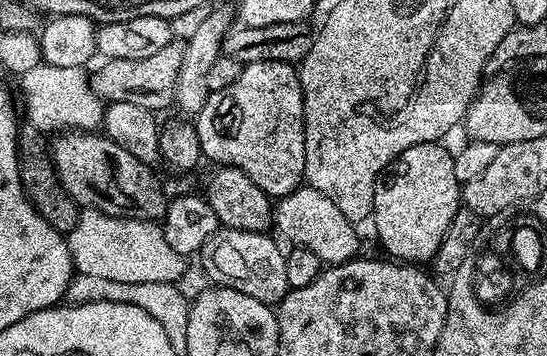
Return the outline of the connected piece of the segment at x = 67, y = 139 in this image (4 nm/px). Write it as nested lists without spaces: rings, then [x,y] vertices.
[[[62,133],[58,137],[51,147],[49,144],[48,155],[55,173],[58,174],[60,185],[79,208],[99,211],[121,219],[158,221],[165,215],[168,195],[162,192],[162,183],[154,176],[155,168],[151,164],[132,157],[128,149],[120,149],[120,145],[116,145],[102,133]]]

